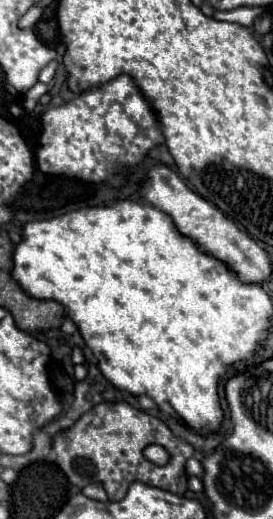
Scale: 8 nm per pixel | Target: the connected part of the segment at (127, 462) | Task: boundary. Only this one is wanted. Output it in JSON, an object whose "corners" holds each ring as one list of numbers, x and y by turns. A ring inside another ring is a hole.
{"corners":[[103,402,93,406,73,428,55,436,53,450,57,454,59,468,73,486,85,488,89,484,103,484,111,502,125,498,131,482,143,482,183,496,187,490,185,462,195,454,193,446,173,436,173,432,159,418,135,410,127,402],[147,444,165,446,171,454,171,462,165,466,149,462,143,456,143,448]]}

